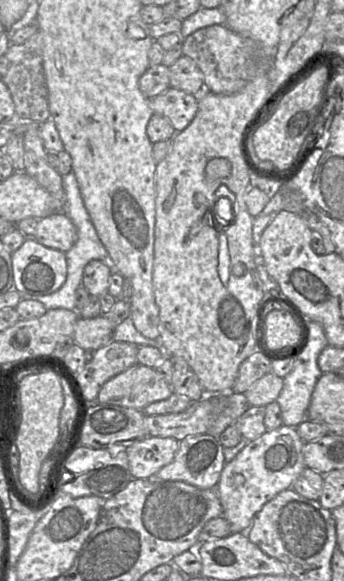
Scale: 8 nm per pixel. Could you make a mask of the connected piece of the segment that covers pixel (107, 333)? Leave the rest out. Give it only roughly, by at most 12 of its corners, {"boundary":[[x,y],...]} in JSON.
{"boundary":[[105,315],[79,317],[73,339],[84,350],[113,341],[115,327]]}

